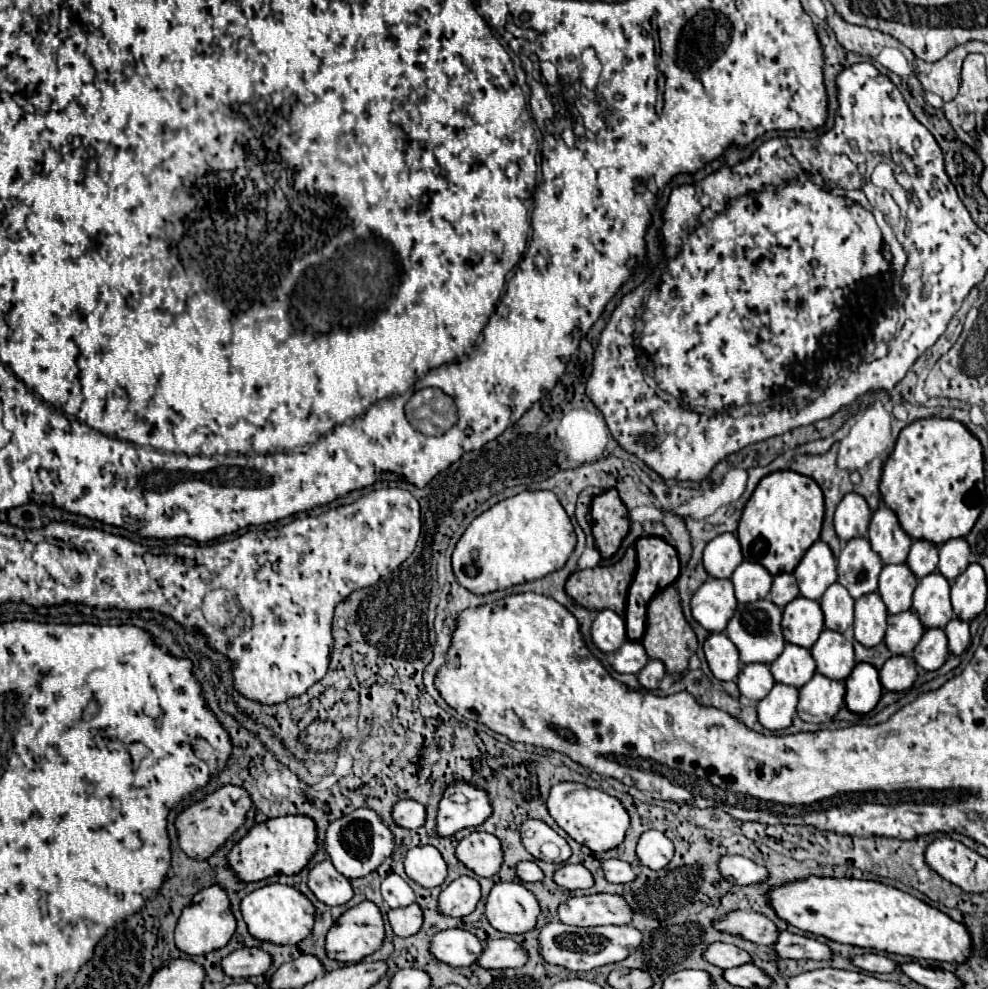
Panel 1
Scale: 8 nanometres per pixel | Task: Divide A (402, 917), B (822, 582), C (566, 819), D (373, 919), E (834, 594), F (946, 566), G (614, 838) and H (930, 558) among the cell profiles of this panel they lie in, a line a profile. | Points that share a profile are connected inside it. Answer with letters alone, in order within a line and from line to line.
A
B
C G
D
E
F
H

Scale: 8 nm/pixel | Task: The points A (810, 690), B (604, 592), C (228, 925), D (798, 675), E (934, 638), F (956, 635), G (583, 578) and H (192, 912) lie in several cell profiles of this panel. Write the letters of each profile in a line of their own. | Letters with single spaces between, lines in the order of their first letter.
A
B G
C H
D
E
F

